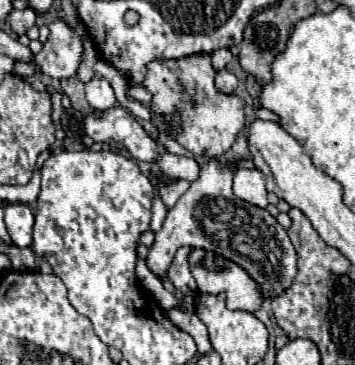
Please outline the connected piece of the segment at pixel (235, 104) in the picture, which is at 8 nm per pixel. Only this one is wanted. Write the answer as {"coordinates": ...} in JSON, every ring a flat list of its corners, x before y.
{"coordinates":[[209,55,155,59,147,65,143,87,153,95,149,107,155,115,171,117,177,113,181,117,181,125,165,121,163,127,193,155,225,155,233,147,239,131,245,127,245,103,235,93,223,93,215,87,215,69]]}

